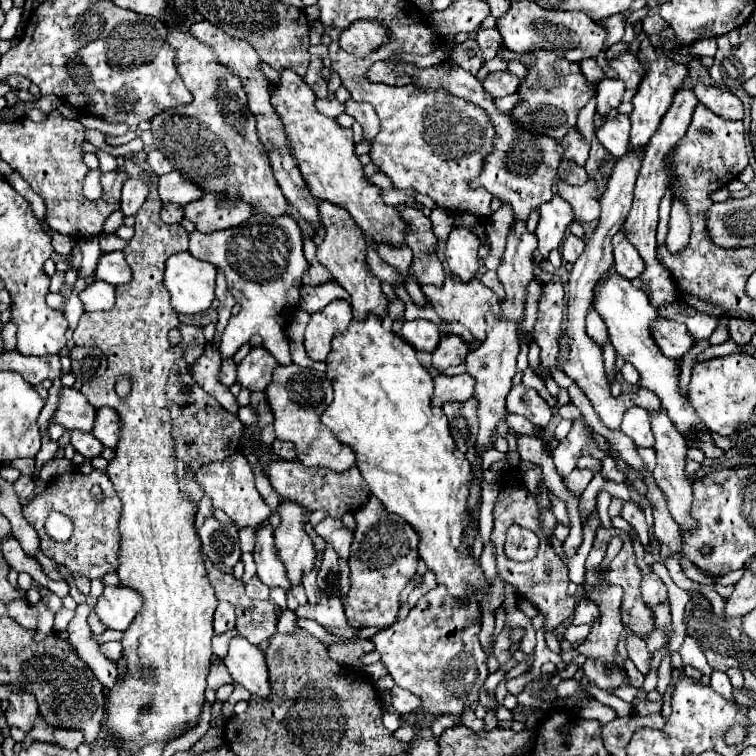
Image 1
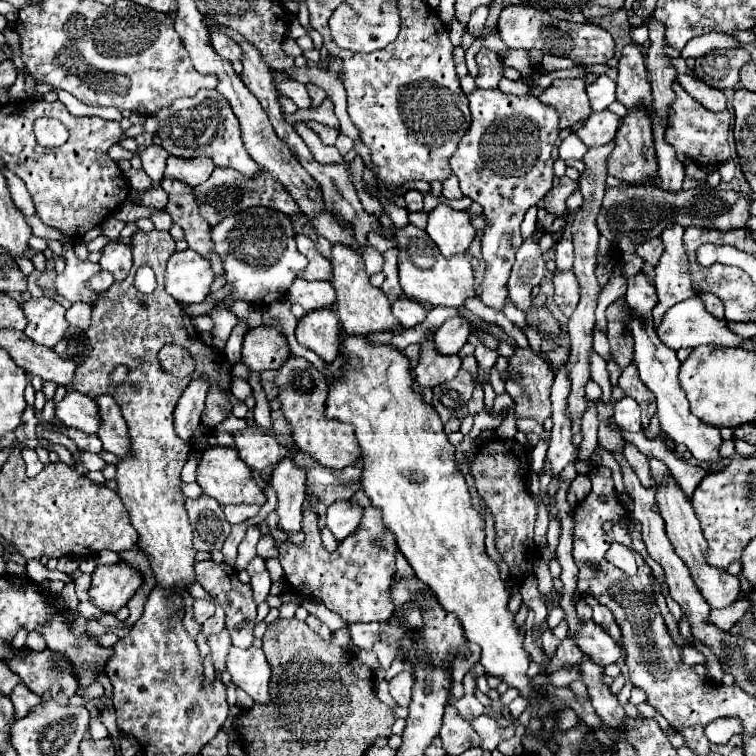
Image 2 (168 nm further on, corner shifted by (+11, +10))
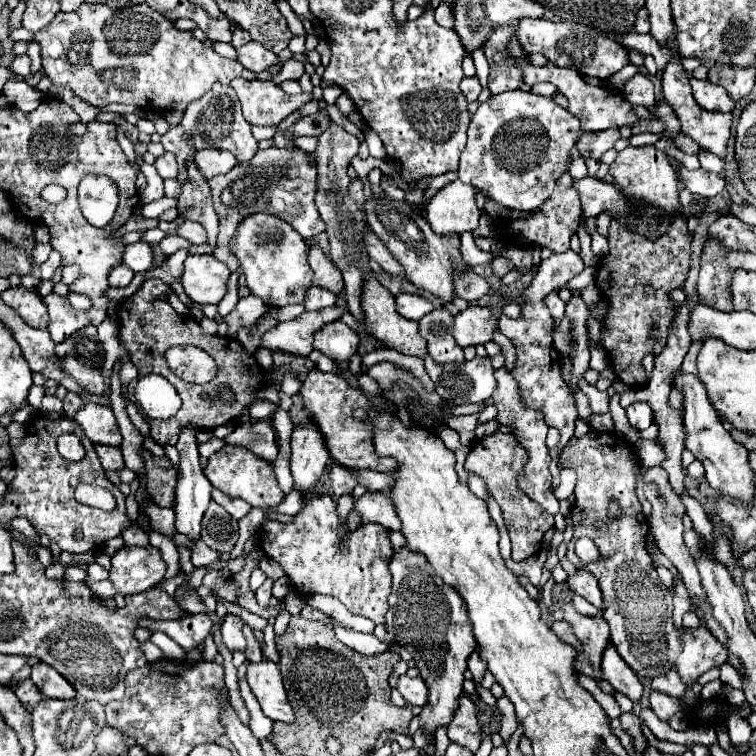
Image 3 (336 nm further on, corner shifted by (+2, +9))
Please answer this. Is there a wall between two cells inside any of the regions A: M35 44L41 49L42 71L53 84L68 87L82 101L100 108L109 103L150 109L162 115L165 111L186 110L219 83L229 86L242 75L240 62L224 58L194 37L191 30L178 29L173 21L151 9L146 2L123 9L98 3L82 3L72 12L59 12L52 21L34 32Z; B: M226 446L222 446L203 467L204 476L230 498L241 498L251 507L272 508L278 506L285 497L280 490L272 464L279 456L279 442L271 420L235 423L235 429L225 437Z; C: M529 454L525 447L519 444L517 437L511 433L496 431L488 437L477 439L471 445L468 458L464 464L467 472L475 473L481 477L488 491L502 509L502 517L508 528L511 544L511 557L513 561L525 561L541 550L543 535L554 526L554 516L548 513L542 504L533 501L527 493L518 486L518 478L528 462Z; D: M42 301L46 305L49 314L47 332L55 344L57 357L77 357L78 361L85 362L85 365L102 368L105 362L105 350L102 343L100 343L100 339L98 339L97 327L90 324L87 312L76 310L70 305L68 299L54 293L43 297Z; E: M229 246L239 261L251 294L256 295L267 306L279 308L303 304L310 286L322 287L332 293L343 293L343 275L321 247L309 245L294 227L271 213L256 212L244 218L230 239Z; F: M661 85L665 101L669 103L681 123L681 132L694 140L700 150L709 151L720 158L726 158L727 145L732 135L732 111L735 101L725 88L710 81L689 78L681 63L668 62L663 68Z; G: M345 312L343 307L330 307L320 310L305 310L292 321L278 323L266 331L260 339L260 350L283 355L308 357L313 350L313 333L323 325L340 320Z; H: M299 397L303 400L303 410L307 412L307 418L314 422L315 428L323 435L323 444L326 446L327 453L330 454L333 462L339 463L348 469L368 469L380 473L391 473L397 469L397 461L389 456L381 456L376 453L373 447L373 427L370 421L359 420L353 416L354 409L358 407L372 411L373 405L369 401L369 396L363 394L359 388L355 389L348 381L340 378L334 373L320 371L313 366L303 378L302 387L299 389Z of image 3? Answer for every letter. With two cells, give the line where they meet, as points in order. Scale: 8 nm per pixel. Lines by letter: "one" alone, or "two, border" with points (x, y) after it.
A: one
B: two, border (227, 444), (238, 444), (271, 464)
C: one
D: two, border (89, 324), (72, 333), (55, 344)
E: two, border (310, 245), (308, 247), (307, 262), (312, 272), (312, 285)
F: two, border (689, 78), (691, 94), (700, 106), (711, 111), (731, 112)
G: one
H: one

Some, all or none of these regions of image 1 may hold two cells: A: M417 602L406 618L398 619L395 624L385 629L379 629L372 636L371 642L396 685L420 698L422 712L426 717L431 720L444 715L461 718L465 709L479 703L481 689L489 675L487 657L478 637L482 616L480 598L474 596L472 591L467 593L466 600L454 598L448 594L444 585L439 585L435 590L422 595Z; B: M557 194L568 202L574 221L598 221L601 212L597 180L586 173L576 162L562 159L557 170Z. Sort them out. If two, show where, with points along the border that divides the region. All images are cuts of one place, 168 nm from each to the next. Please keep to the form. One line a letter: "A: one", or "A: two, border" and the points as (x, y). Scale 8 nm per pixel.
A: one
B: two, border (589, 175), (579, 185), (558, 180)

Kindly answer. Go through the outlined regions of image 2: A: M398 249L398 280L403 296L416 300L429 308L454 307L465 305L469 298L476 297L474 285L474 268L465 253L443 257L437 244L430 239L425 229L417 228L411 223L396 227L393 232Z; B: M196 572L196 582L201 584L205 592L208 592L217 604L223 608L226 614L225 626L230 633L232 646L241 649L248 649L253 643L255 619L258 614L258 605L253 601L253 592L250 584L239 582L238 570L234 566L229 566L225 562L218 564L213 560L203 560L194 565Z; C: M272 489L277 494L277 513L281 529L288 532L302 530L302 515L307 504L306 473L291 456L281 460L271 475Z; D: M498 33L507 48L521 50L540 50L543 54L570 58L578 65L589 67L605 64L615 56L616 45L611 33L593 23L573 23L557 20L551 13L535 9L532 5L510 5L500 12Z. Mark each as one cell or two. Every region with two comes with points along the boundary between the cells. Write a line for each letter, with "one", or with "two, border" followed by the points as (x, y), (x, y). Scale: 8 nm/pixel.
A: one
B: one
C: one
D: one

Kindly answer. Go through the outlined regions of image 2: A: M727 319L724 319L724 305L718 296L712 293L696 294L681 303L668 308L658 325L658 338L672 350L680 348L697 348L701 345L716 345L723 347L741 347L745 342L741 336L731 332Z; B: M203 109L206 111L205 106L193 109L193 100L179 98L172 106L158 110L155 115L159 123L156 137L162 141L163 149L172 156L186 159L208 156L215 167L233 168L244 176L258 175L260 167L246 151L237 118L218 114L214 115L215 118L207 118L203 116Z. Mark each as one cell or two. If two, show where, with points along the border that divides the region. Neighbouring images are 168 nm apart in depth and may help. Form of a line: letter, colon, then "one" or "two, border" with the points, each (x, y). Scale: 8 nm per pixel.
A: two, border (697, 294), (697, 297), (709, 312), (723, 319)
B: one

